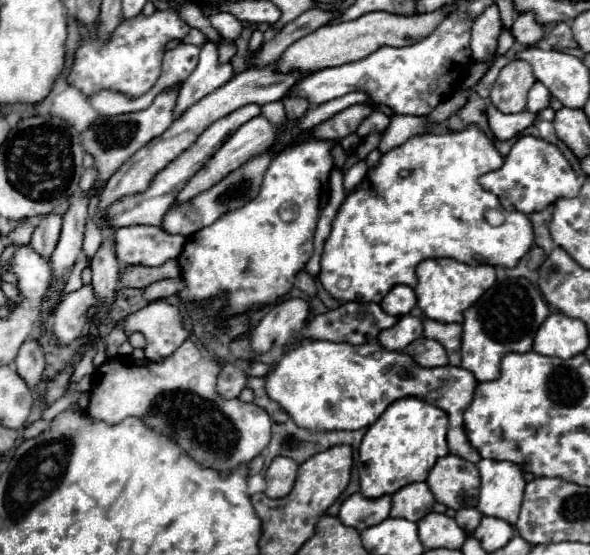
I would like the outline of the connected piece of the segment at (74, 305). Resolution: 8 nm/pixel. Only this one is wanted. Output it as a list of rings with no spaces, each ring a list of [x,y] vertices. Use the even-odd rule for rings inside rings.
[[[82,286],[80,290],[64,296],[52,320],[52,334],[58,346],[68,346],[82,336],[88,322],[88,308],[92,306],[94,306],[92,286]]]

